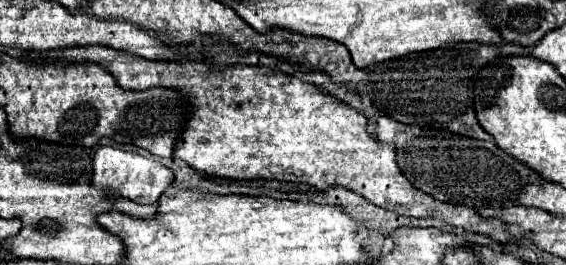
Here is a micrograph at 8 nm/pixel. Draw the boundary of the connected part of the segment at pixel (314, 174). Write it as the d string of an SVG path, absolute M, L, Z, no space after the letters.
M74 47L74 49L58 49L58 51L40 51L34 53L38 59L64 59L64 61L92 61L102 67L106 67L116 79L118 85L124 89L150 89L150 87L174 87L190 97L192 105L192 117L182 133L182 137L176 143L174 157L186 161L190 167L204 175L224 177L224 179L276 179L280 183L310 183L318 189L328 189L332 185L348 187L362 197L366 197L370 203L384 207L388 211L394 211L396 215L408 215L408 217L434 217L450 227L460 227L464 231L480 233L486 237L492 237L500 243L506 243L514 239L506 223L500 219L484 219L474 209L464 205L450 205L434 199L432 195L426 195L418 191L400 171L396 163L394 145L378 143L374 135L366 131L366 115L348 103L340 101L334 95L328 95L320 91L320 87L312 83L304 83L292 75L286 75L282 71L274 71L270 67L262 65L230 65L226 69L214 69L216 65L204 63L204 61L148 61L132 53L116 51L110 47Z

